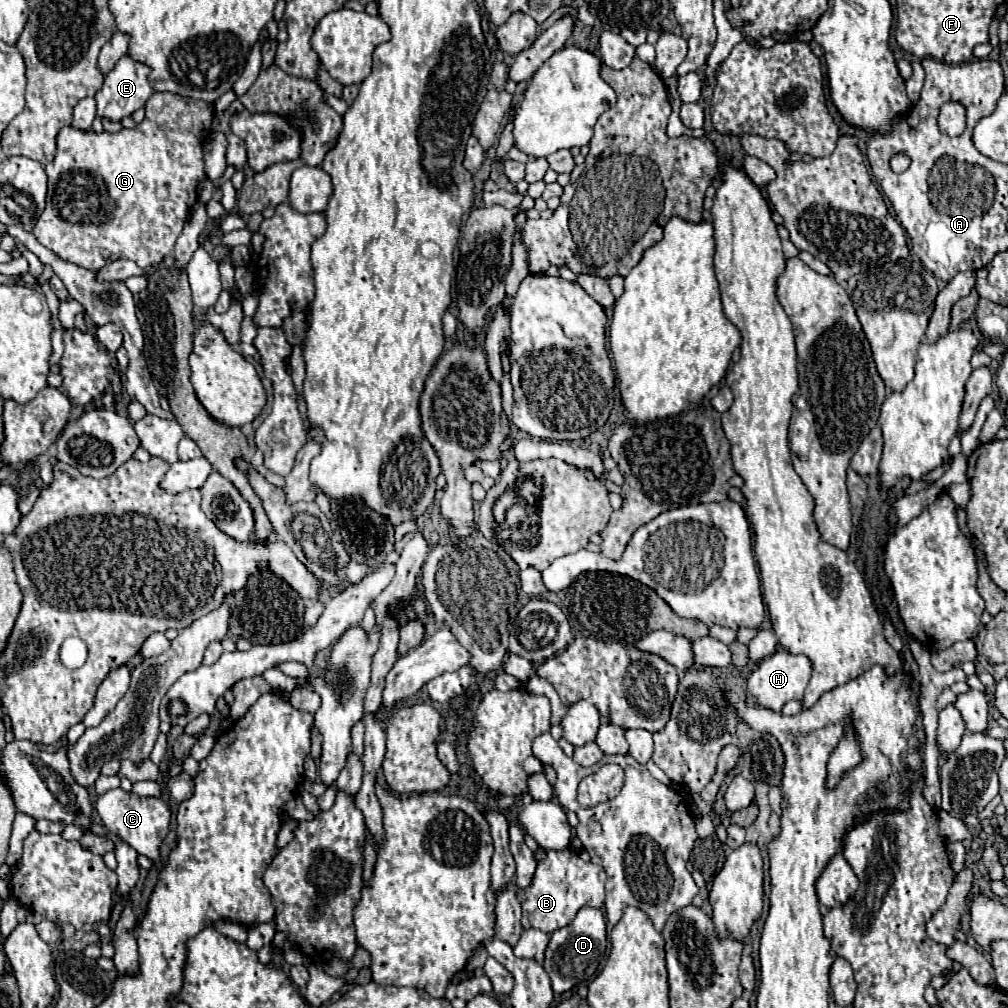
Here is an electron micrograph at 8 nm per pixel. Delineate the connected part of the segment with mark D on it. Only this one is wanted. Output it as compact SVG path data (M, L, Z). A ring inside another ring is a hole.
M581 907L573 923L561 927L551 933L547 951L545 951L545 971L551 977L551 985L555 993L573 991L579 983L589 981L605 957L607 951L607 925L601 909Z

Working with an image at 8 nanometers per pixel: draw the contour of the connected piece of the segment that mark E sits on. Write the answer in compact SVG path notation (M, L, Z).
M123 55L105 75L105 83L95 95L97 115L121 121L123 117L129 117L133 111L141 109L155 93L147 79L149 73L151 69L145 63Z

